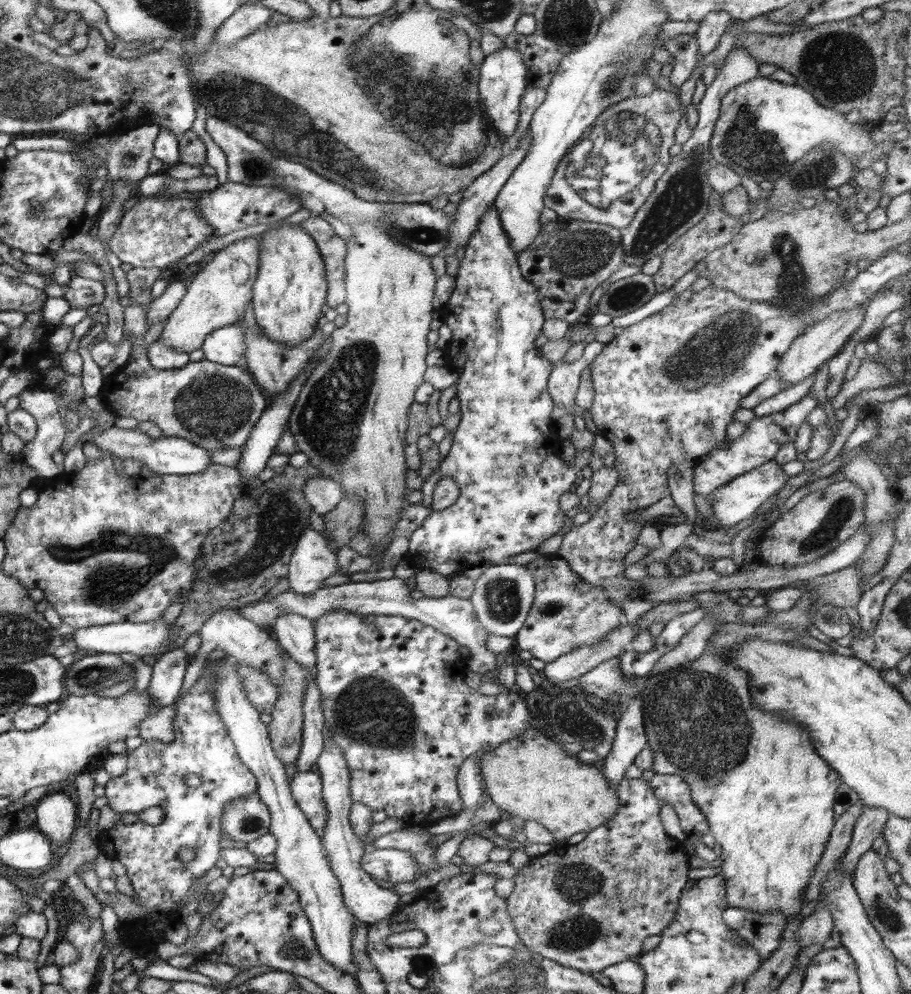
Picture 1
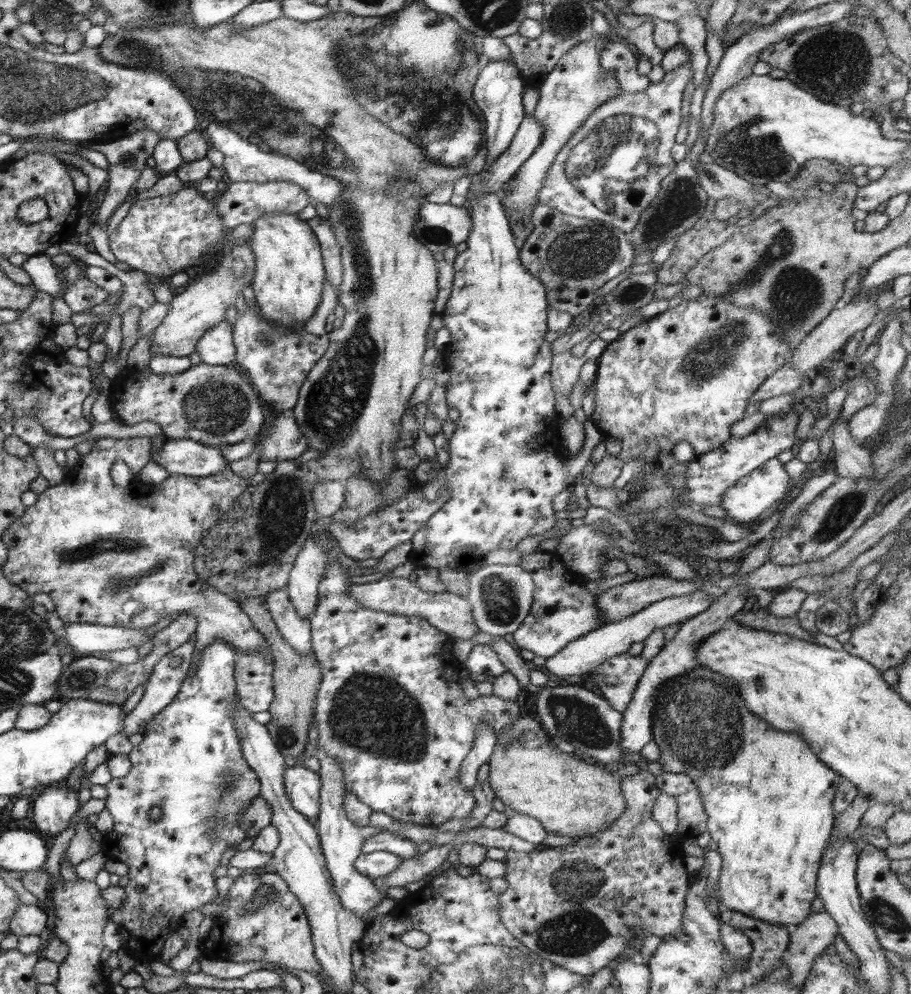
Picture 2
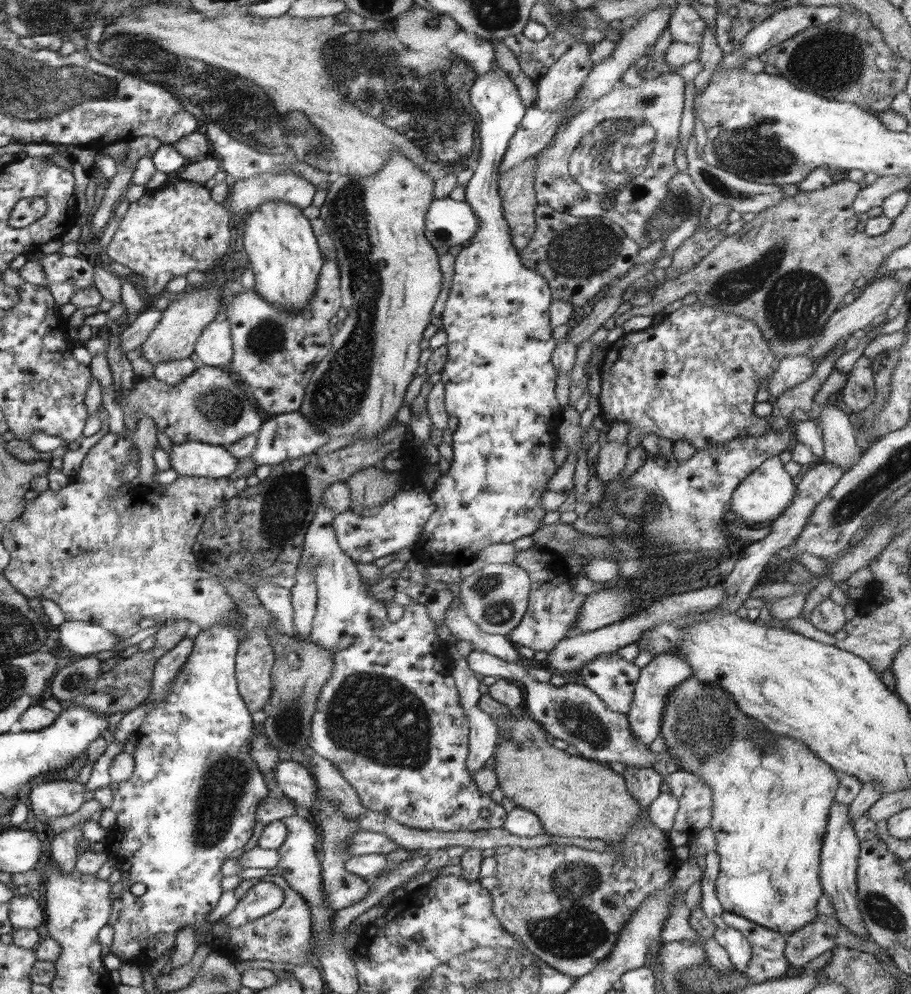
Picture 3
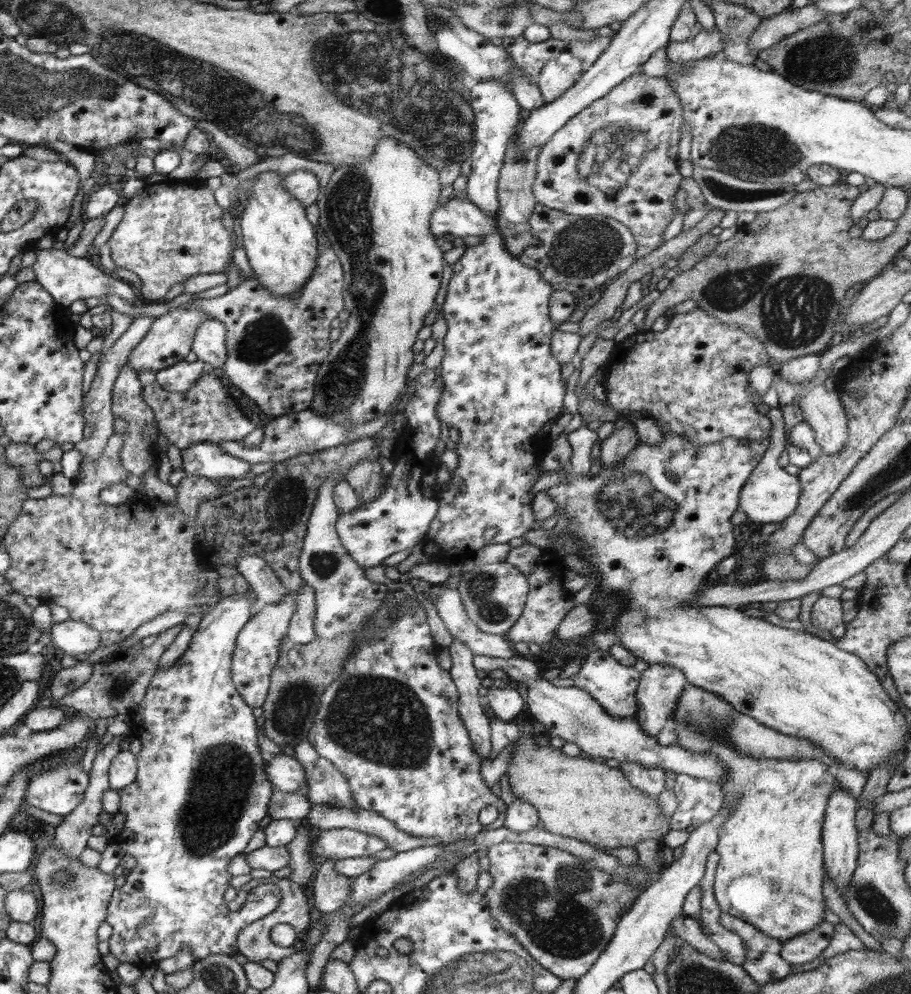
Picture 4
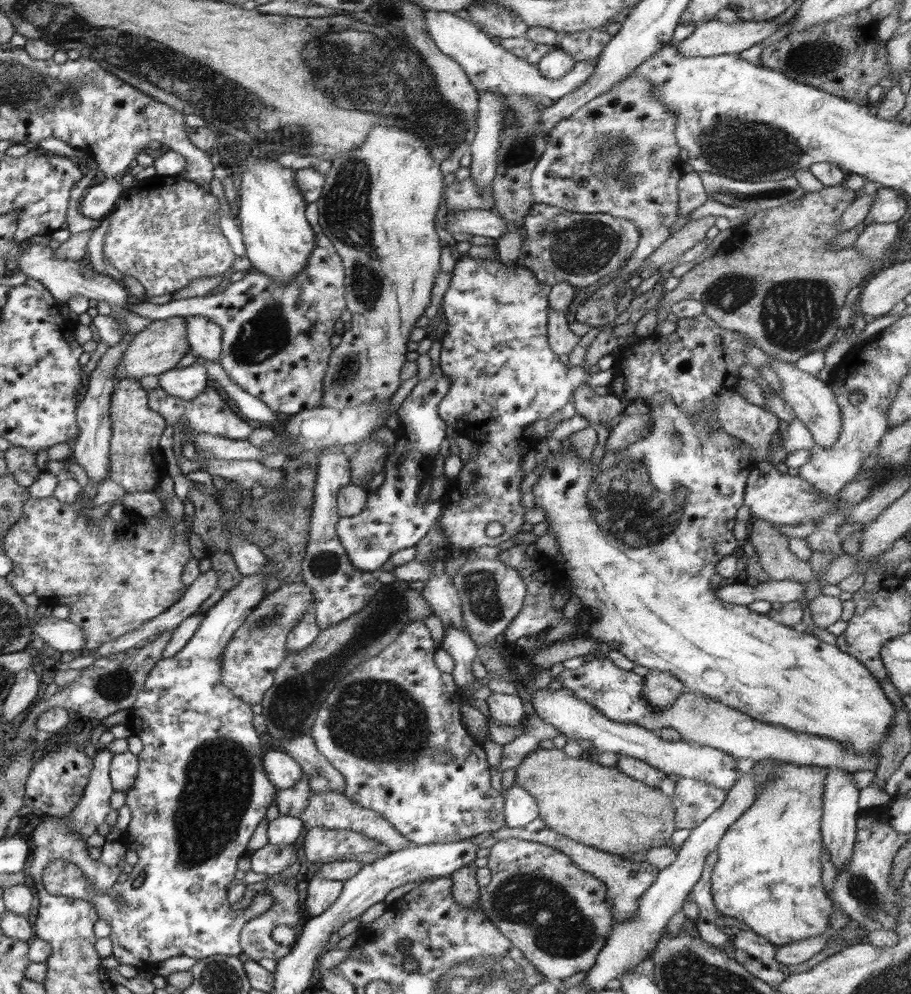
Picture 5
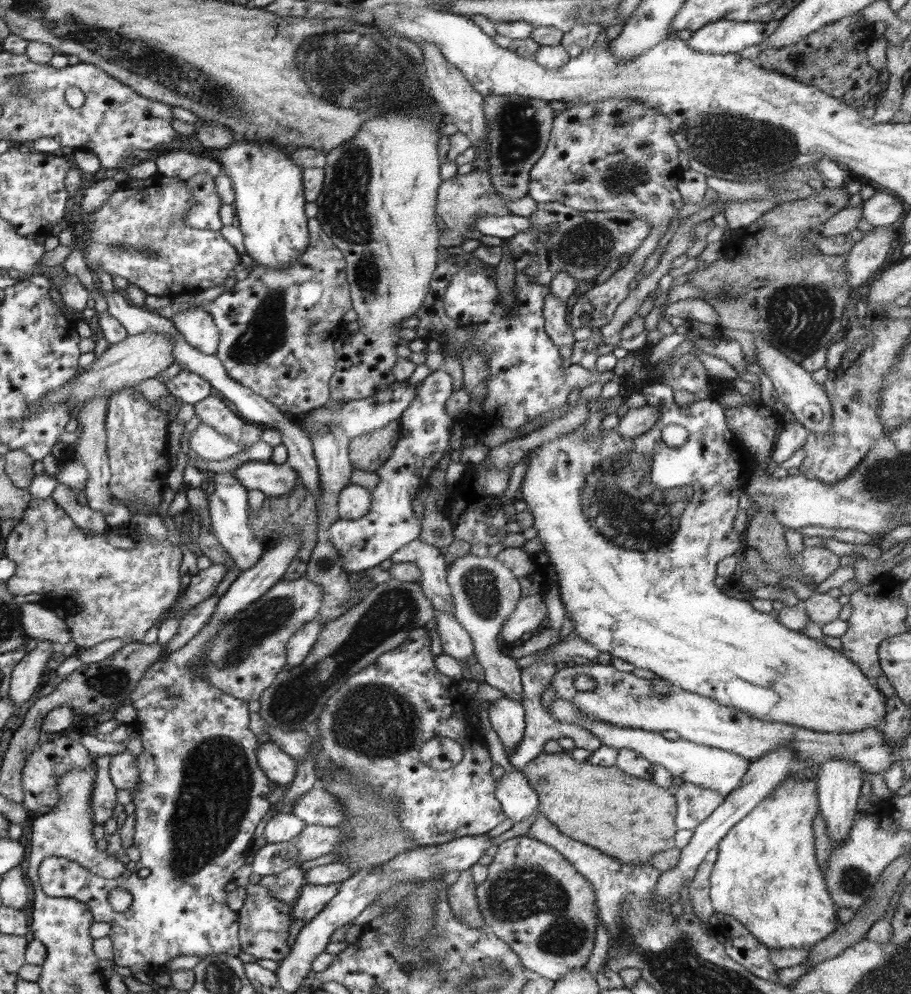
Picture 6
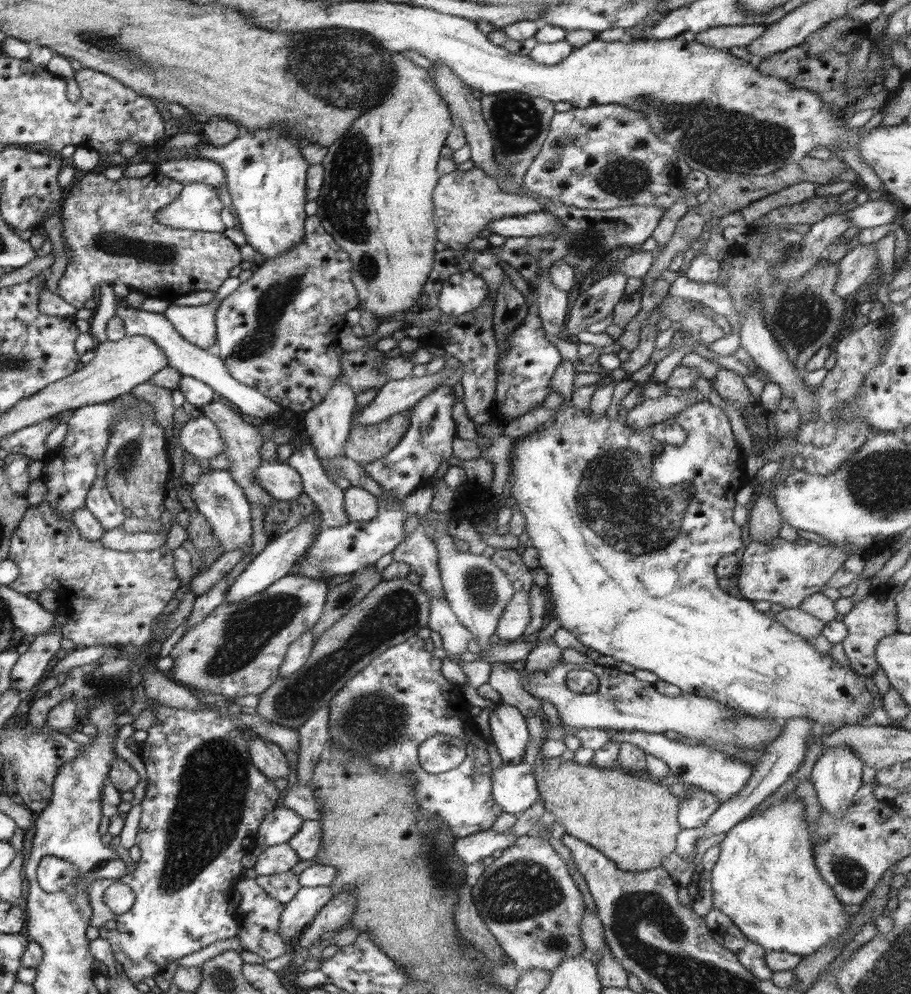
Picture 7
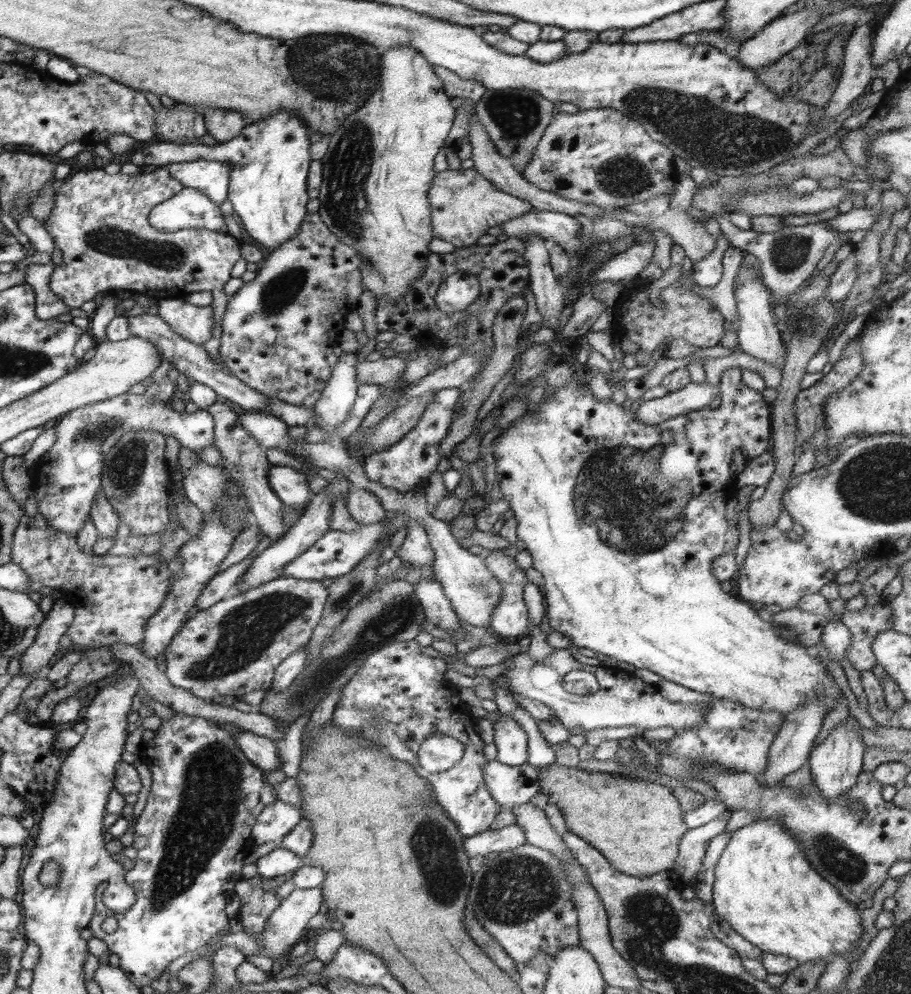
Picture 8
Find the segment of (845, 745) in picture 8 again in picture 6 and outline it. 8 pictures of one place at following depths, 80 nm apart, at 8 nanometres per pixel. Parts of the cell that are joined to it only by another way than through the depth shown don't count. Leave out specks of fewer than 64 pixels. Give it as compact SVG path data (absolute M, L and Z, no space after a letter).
M834 759L822 763L815 767L816 776L814 780L817 784L817 797L819 802L819 813L826 822L828 838L832 844L843 842L850 834L854 817L856 814L857 802L861 797L861 786L863 780L863 770L854 765L852 761L842 761Z

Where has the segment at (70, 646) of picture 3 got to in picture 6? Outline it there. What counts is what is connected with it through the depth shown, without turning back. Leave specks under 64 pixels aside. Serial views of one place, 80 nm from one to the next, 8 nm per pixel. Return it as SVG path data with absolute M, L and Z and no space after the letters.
M20 597L18 606L21 606L21 624L31 639L50 641L57 649L73 642L70 628L53 607L42 607L39 603L28 603Z

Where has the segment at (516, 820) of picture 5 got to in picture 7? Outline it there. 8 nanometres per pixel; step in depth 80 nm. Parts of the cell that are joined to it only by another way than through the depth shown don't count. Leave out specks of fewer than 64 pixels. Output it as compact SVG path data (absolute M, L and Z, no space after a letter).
M504 764L491 771L492 796L508 814L520 816L539 798L533 764Z

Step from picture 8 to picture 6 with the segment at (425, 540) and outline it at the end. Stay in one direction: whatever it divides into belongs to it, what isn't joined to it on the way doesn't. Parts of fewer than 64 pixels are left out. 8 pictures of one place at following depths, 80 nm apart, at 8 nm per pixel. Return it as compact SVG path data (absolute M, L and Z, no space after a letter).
M415 538L390 557L393 564L414 563L421 572L420 588L435 611L454 613L452 589L447 581L443 551Z

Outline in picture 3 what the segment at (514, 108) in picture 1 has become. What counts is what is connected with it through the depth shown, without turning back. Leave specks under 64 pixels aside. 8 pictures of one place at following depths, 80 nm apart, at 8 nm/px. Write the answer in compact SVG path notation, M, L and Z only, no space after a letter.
M499 67L486 71L486 74L478 75L474 84L470 87L469 97L472 106L477 110L478 121L478 139L480 140L480 148L478 150L478 161L473 166L474 175L466 185L465 202L472 207L474 215L478 217L478 228L475 230L474 236L469 238L470 244L464 247L455 257L456 266L454 266L454 276L452 277L452 287L448 300L445 303L444 311L439 316L442 319L443 328L447 334L447 360L441 369L441 381L445 388L445 410L449 416L458 419L457 429L453 432L451 447L453 448L453 457L451 458L450 468L446 474L441 473L437 478L434 489L429 492L431 501L435 504L434 512L423 526L422 532L419 534L417 541L412 546L411 556L422 562L423 564L432 564L435 554L444 556L443 563L454 567L460 567L474 559L481 550L484 550L490 544L510 544L522 536L532 536L540 527L542 527L542 518L546 516L546 511L542 508L541 498L543 492L547 490L546 484L559 466L552 460L552 456L528 456L528 454L552 454L552 446L542 444L544 438L544 428L546 426L554 426L554 422L560 422L563 419L564 408L556 401L555 380L558 378L557 370L551 363L551 356L557 340L552 337L552 325L549 319L549 306L552 301L551 288L543 275L538 272L525 268L520 260L519 250L512 244L510 229L507 220L502 214L502 200L498 189L498 170L500 164L504 160L504 154L508 149L510 140L514 137L521 120L524 118L527 107L522 104L522 98L516 89L516 84L508 77L508 74Z

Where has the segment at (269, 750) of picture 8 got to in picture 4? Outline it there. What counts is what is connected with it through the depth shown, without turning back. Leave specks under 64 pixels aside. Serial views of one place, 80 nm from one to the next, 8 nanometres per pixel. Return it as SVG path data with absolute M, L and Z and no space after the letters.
M284 753L278 755L265 763L265 771L275 790L307 794L306 771L295 758Z

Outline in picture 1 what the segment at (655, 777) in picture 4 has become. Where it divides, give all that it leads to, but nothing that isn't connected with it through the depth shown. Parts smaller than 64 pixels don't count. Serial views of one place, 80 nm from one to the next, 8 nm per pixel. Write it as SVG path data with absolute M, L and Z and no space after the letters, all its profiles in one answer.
M625 776L617 795L618 810L606 824L588 832L580 843L556 846L544 855L532 857L530 863L518 869L518 875L512 878L514 890L506 899L507 911L527 947L589 975L600 974L607 966L639 956L646 937L660 935L670 926L692 869L684 842L666 834L660 818L661 804L648 781Z

